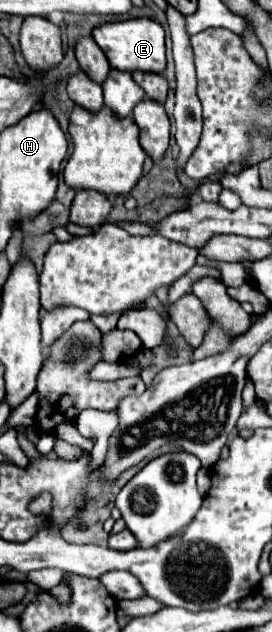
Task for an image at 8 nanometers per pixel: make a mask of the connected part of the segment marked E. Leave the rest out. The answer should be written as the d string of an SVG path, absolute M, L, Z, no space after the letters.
M130 19L122 23L106 23L92 31L92 39L108 57L110 65L118 71L142 71L142 73L158 73L166 71L166 49L164 49L164 29L154 19Z

